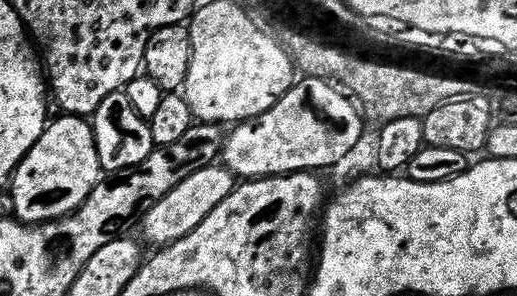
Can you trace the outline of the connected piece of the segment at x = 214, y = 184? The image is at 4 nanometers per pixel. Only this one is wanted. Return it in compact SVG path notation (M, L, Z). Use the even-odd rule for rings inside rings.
M223 165L204 167L191 173L191 177L187 177L187 181L179 181L179 185L175 185L175 189L171 189L171 193L167 193L167 197L160 199L143 216L146 239L144 242L146 244L148 244L147 242L154 243L154 248L160 249L187 237L187 233L191 233L196 227L203 225L203 221L207 221L210 213L218 205L223 205L223 201L227 201L227 197L231 197L231 193L238 185L237 176Z

